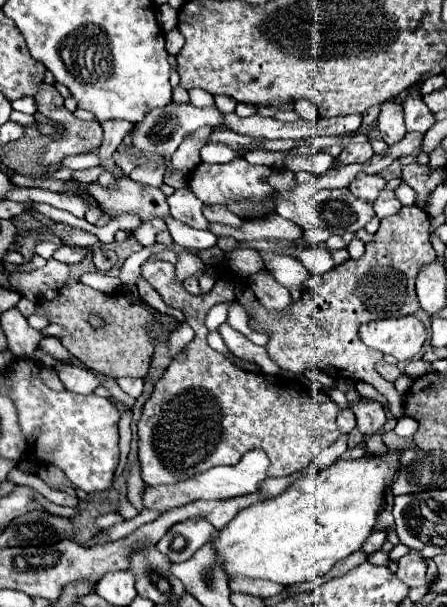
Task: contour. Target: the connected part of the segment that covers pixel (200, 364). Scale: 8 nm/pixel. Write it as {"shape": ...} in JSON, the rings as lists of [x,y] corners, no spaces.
{"shape":[[[148,258],[142,264],[142,278],[162,296],[162,300],[184,312],[194,328],[194,340],[174,356],[138,422],[138,454],[146,484],[176,484],[198,472],[220,464],[236,464],[248,450],[260,448],[270,458],[270,476],[288,476],[308,466],[324,448],[340,436],[336,416],[340,406],[330,396],[312,386],[302,386],[280,374],[256,374],[238,368],[224,354],[206,344],[208,328],[204,318],[218,302],[234,300],[232,282],[216,282],[212,292],[194,296],[174,280],[174,264]]]}

